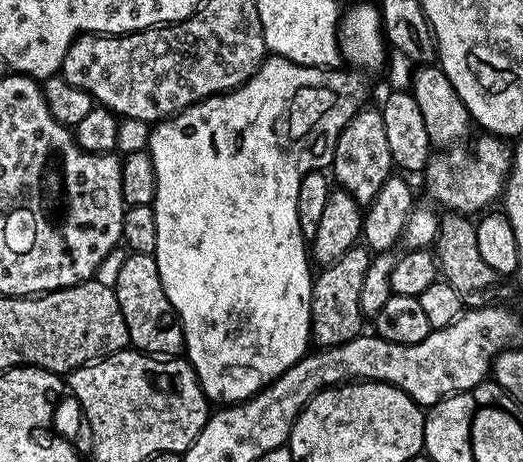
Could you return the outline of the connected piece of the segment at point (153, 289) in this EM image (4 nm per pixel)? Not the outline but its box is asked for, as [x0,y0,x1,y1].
[115,253,185,356]

